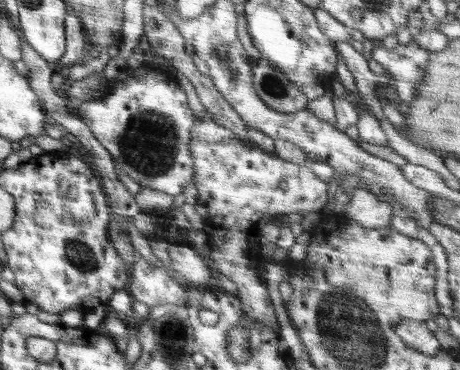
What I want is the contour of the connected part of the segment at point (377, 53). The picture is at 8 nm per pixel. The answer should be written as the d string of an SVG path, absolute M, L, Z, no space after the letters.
M411 43L408 46L406 45L396 45L394 49L386 49L386 47L375 47L372 50L372 59L376 63L380 63L386 71L388 71L388 77L392 77L396 85L396 93L398 97L405 101L405 103L410 103L414 98L416 98L416 92L418 92L418 84L424 76L424 66L426 62L430 59L430 52L422 47L419 47L417 44Z

